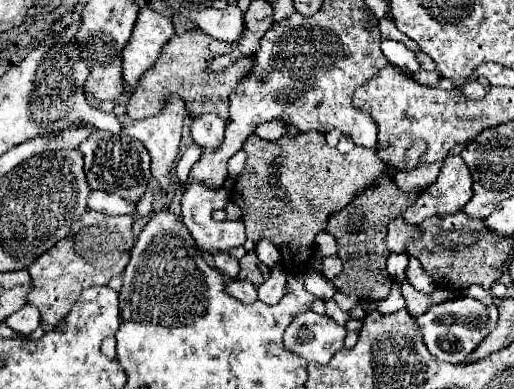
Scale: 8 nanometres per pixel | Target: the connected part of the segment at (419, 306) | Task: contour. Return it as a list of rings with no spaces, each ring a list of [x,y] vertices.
[[[407,279],[399,281],[399,291],[401,295],[405,297],[405,303],[407,303],[407,311],[413,315],[413,317],[419,317],[423,313],[429,311],[431,305],[437,305],[437,303],[445,303],[445,301],[453,301],[457,297],[461,297],[459,293],[453,293],[453,291],[443,291],[443,289],[435,289],[433,293],[425,295],[421,291],[417,291]]]

